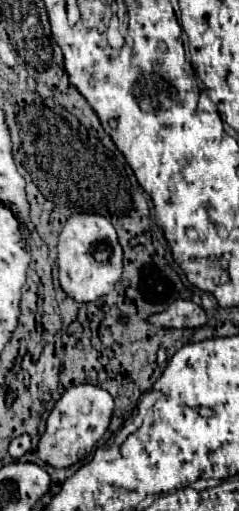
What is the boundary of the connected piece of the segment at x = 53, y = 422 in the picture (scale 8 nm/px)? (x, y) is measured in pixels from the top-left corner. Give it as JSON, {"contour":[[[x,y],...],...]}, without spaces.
{"contour":[[[91,384],[67,388],[61,394],[61,398],[55,402],[47,418],[47,428],[39,440],[37,456],[53,468],[69,468],[77,464],[81,450],[91,452],[95,444],[103,438],[103,434],[107,432],[111,414],[113,414],[113,398],[107,390]]]}

